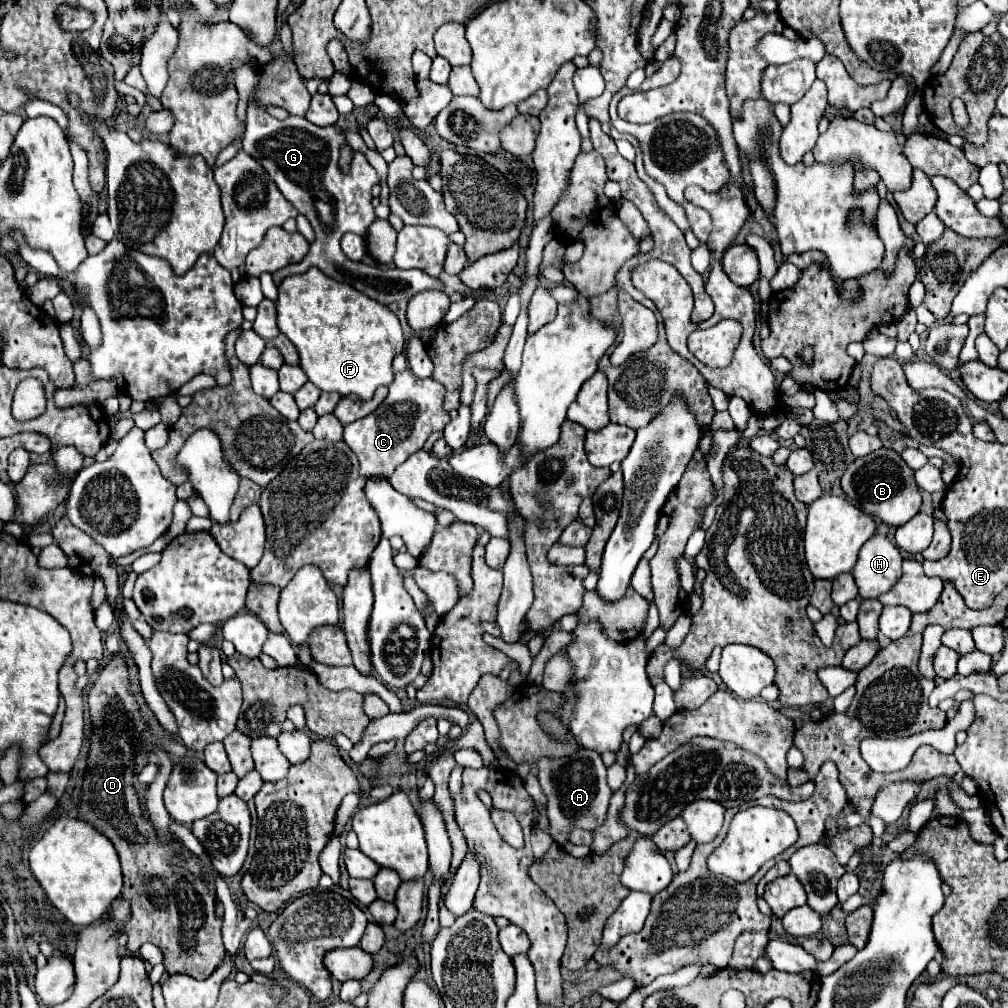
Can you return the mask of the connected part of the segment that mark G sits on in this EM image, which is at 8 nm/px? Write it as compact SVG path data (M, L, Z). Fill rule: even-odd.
M256 93L248 99L246 109L246 133L242 147L246 153L256 157L260 165L268 171L268 175L274 179L276 187L282 191L282 195L298 209L300 215L304 215L314 233L316 239L310 243L310 251L298 265L288 265L286 269L280 269L272 273L272 279L276 285L282 283L284 277L306 273L310 267L318 267L324 275L348 283L360 293L372 297L374 301L382 305L390 305L394 301L410 299L418 291L426 289L438 289L444 291L444 283L434 277L426 277L422 271L402 271L402 269L380 269L370 267L364 263L350 261L340 251L340 239L344 233L366 233L368 225L376 219L374 207L372 207L372 195L370 189L380 183L380 177L376 169L366 161L362 153L356 153L350 165L350 173L342 175L338 169L338 155L340 145L346 143L346 137L336 127L318 127L302 117L288 117L284 121L272 117L264 107L256 105ZM262 141L268 141L262 145Z

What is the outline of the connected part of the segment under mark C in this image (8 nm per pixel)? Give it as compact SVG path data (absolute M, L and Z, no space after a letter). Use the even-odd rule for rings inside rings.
M410 369L396 373L390 393L380 407L358 423L354 421L344 427L344 441L356 453L362 477L384 477L386 473L392 473L406 457L422 449L432 431L442 431L446 427L450 415L442 409L444 393L444 385L434 379L420 379Z

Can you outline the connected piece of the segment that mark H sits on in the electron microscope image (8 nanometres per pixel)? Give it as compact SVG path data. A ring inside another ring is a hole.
M876 533L868 539L860 549L852 571L860 599L878 599L882 593L890 591L900 577L900 567L902 551L888 541L886 535Z

